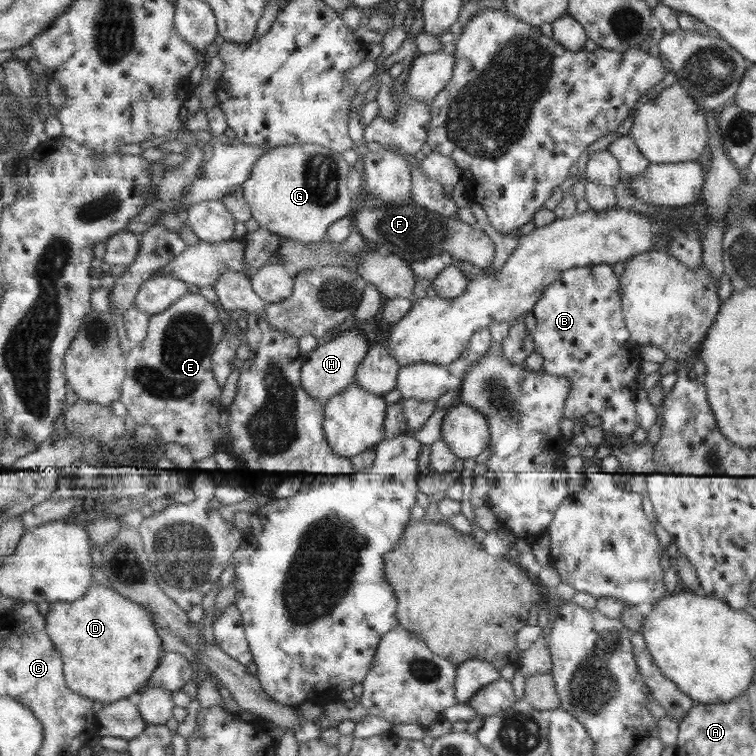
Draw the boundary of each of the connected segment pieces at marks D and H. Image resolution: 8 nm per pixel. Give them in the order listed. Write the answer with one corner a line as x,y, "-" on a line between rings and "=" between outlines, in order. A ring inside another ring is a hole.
93,584
87,595
76,602
50,603
48,618
49,636
57,645
57,651
64,658
64,673
68,687
81,696
87,696
95,702
111,704
118,700
134,697
137,698
147,686
154,670
159,667
162,657
163,640
157,634
154,617
147,614
147,610
127,598
124,598
116,589
106,585
=
345,329
339,336
328,338
307,356
302,367
302,384
309,396
324,404
334,396
343,393
349,386
356,383
356,374
360,364
368,355
372,344
367,343
361,329

